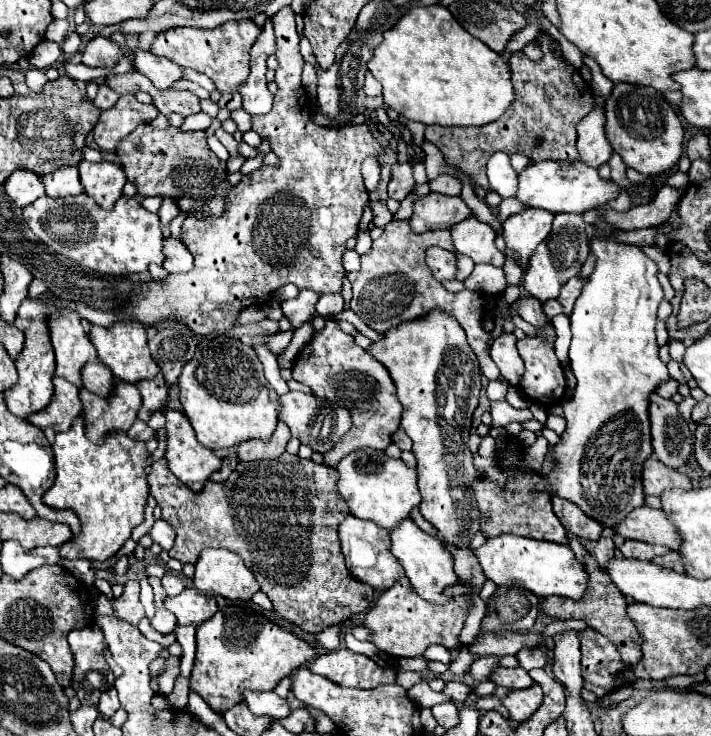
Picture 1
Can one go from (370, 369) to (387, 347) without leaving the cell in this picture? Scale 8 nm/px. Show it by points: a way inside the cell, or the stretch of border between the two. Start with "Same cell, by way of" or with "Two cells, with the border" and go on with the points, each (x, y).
Two cells, with the border (367, 350), (370, 356), (379, 360), (380, 364), (383, 364), (384, 368), (388, 369), (394, 381), (398, 400), (400, 400), (403, 406), (401, 427)

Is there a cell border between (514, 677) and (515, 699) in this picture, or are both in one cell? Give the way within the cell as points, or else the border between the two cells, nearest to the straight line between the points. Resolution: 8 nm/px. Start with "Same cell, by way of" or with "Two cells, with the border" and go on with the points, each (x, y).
Two cells, with the border (512, 689), (528, 689), (531, 688), (535, 683)

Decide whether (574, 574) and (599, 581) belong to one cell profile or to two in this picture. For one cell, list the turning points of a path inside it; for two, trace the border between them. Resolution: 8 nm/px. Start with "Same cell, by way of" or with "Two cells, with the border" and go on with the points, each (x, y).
Two cells, with the border (541, 599), (556, 595), (576, 601), (582, 599), (586, 593), (589, 586), (589, 573), (585, 565), (572, 552), (568, 543)

